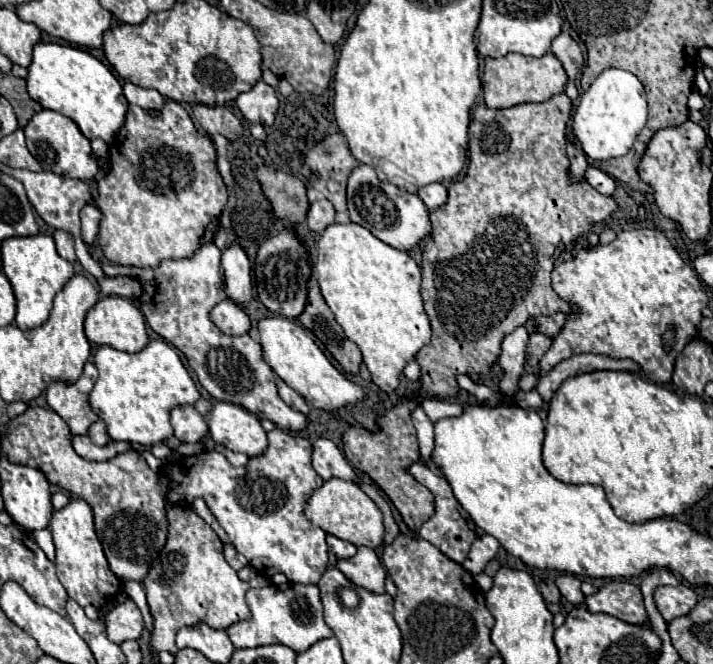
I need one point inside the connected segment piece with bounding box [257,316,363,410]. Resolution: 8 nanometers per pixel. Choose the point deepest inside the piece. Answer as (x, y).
(293, 356)

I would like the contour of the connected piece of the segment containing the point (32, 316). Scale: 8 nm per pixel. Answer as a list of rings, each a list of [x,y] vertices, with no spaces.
[[[49,234],[7,238],[1,248],[1,258],[3,258],[3,274],[9,278],[17,298],[17,316],[15,316],[17,326],[19,328],[41,326],[49,318],[55,294],[75,274],[73,264],[59,256],[59,252],[55,250],[55,240]]]

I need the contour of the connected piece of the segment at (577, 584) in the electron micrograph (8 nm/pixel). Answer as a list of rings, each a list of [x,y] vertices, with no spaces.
[[[563,574],[563,576],[559,576],[555,582],[557,582],[557,588],[561,590],[563,598],[569,600],[571,604],[579,606],[579,604],[585,602],[585,594],[581,592],[581,580],[579,580],[577,576],[573,576],[573,574]]]

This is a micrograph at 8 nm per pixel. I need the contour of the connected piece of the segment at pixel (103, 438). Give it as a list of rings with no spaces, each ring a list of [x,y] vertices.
[[[97,420],[97,422],[93,422],[91,424],[91,428],[89,428],[89,432],[87,432],[87,436],[97,444],[97,446],[103,446],[103,444],[107,444],[111,438],[107,436],[107,430],[105,430],[105,424],[101,422],[101,420]]]

